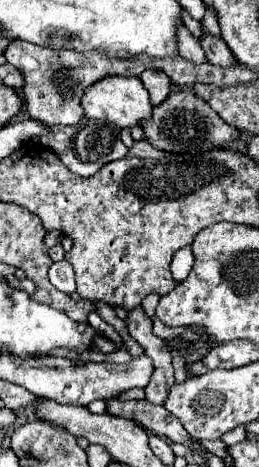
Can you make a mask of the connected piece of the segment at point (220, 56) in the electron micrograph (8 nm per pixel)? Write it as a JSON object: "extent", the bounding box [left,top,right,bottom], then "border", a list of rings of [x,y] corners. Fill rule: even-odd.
{"extent":[201,32,237,68],"border":[[[203,32],[201,46],[205,48],[205,54],[209,56],[209,64],[221,66],[221,68],[231,68],[237,64],[237,58],[229,50],[229,46],[221,38],[213,38],[207,32]]]}

